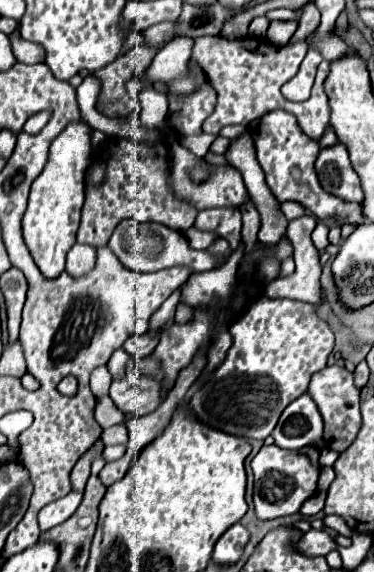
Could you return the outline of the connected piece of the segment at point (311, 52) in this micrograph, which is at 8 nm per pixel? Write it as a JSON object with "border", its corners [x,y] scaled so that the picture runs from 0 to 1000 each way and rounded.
{"border":[[[824,59],[824,66],[818,66],[818,70],[829,70],[829,80],[824,80],[824,94],[818,94],[818,101],[813,101],[797,129],[775,143],[765,143],[754,150],[754,164],[759,164],[765,175],[807,178],[829,170],[845,119],[861,108],[861,94],[834,80],[834,63],[840,59]]]}

